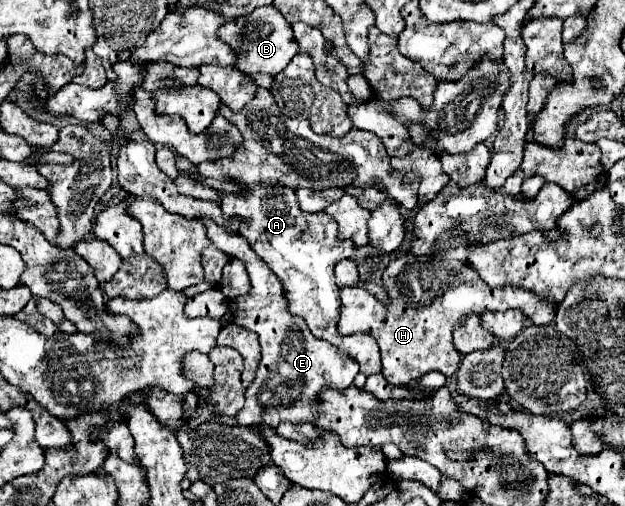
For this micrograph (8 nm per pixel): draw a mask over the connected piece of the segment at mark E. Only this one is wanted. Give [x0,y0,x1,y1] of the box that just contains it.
[203,219,359,427]

